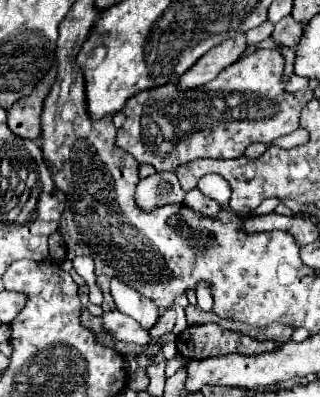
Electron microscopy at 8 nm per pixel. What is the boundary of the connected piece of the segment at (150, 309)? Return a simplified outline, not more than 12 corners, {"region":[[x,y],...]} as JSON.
{"region":[[112,280],[118,312],[150,330],[160,316],[150,298]]}

